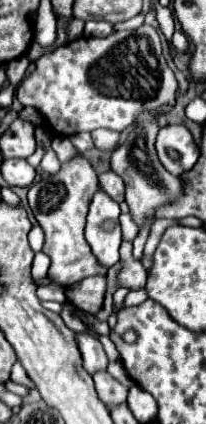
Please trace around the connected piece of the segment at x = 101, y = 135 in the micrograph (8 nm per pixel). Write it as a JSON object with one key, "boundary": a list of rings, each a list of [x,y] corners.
{"boundary":[[[98,129],[92,132],[92,138],[96,141],[98,149],[113,151],[119,141],[119,133]]]}

